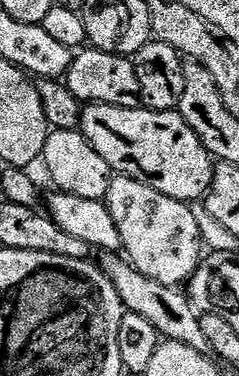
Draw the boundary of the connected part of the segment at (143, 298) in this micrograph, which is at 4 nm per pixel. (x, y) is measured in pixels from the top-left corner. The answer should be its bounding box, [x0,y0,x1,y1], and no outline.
[102,252,210,352]

